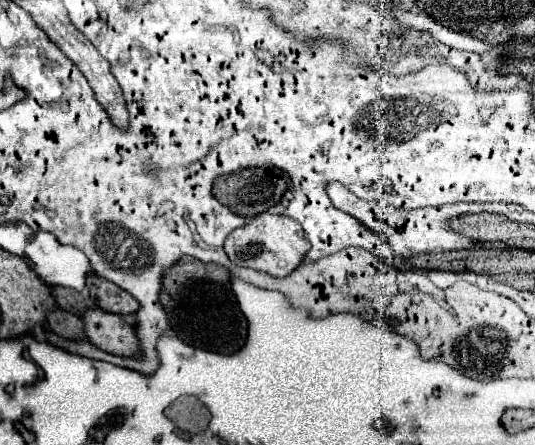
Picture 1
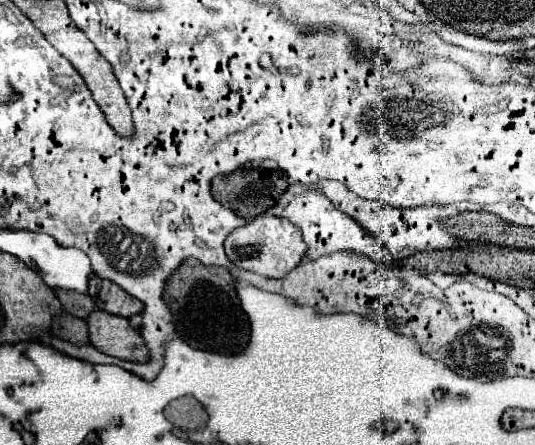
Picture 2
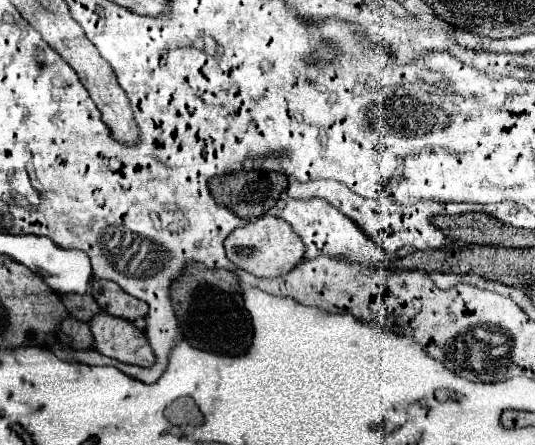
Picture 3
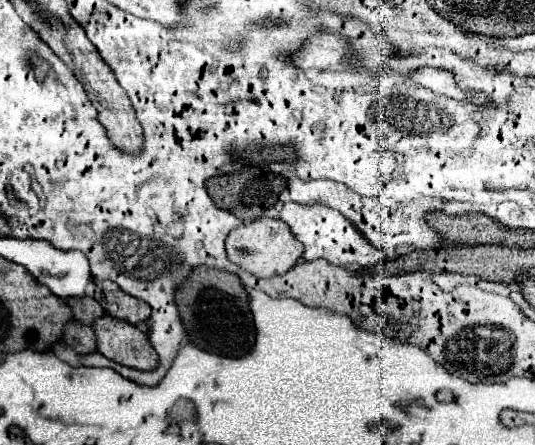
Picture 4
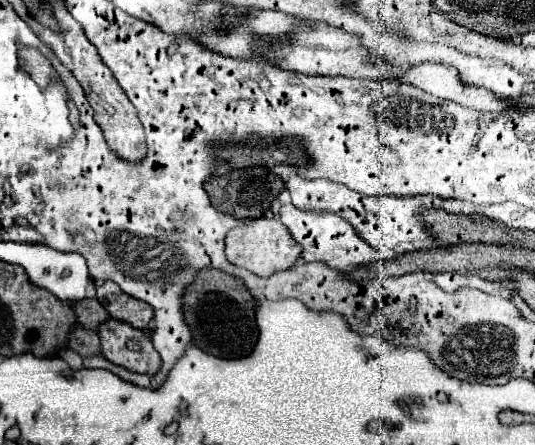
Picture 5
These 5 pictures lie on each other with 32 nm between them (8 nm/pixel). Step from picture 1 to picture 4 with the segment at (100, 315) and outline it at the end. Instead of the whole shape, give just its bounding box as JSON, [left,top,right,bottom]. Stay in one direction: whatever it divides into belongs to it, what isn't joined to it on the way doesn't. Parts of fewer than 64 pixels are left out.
[94,316,158,370]

